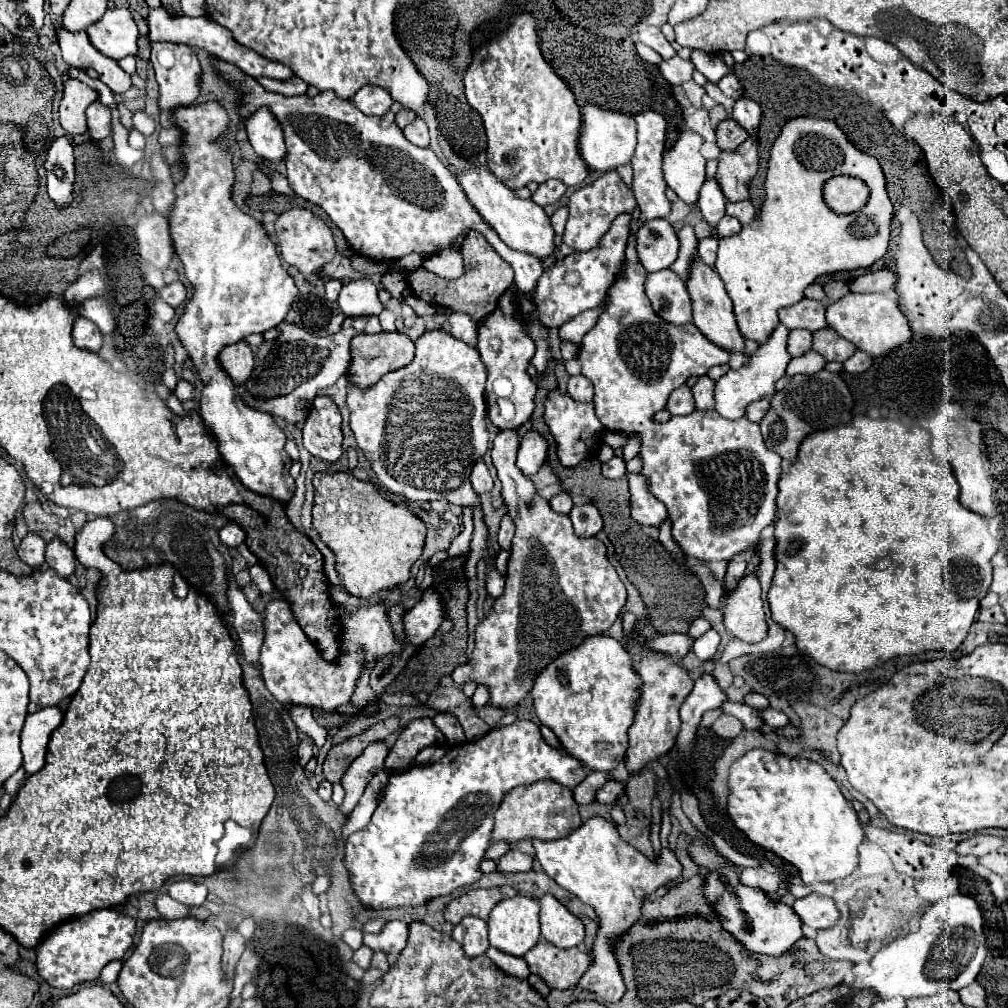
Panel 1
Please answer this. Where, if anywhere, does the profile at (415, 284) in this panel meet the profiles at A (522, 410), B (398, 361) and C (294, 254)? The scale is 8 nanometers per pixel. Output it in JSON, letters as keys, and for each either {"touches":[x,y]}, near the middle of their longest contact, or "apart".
{"A":{"touches":[488,314]},"B":"apart","C":"apart"}

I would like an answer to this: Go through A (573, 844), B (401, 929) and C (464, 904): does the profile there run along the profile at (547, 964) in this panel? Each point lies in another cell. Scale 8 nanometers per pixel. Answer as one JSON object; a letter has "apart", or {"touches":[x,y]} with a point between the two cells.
{"A":{"touches":[584,972]},"B":"apart","C":"apart"}

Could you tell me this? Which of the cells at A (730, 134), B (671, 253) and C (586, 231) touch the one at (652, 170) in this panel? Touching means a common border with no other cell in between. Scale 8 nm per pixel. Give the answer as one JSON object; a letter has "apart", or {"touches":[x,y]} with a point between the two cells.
{"A":"apart","B":{"touches":[651,218]},"C":{"touches":[634,196]}}

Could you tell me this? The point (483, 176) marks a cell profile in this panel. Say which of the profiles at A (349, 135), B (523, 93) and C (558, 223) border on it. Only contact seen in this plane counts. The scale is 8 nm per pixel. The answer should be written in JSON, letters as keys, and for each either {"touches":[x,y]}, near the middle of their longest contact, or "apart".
{"A":{"touches":[487,222]},"B":{"touches":[500,178]},"C":{"touches":[551,225]}}

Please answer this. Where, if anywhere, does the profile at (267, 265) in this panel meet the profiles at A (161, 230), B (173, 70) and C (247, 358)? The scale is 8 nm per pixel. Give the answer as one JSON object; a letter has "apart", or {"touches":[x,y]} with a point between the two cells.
{"A":{"touches":[171,236]},"B":{"touches":[182,106]},"C":{"touches":[219,363]}}

